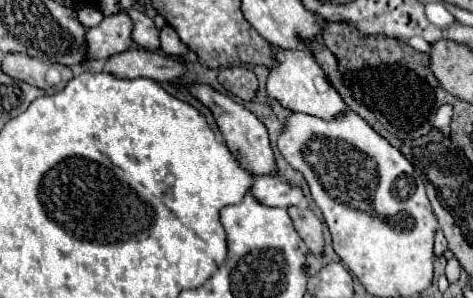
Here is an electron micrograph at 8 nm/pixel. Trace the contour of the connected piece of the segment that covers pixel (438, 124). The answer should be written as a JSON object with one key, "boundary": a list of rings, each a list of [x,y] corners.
{"boundary":[[[449,104],[441,106],[441,108],[437,110],[437,116],[435,116],[433,128],[435,128],[435,130],[439,130],[439,132],[445,132],[445,130],[447,130],[447,126],[449,126],[449,122],[451,122],[451,114],[453,114],[453,110],[451,110],[451,106],[449,106]]]}

